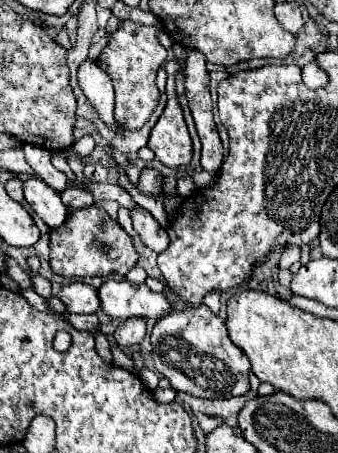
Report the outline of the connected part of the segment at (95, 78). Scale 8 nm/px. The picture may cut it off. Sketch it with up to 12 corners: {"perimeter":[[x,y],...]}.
{"perimeter":[[95,61],[79,67],[79,85],[105,125],[113,119],[113,85]]}

